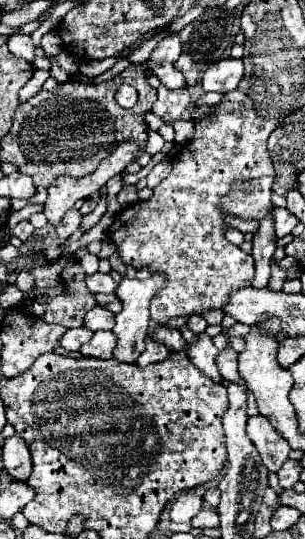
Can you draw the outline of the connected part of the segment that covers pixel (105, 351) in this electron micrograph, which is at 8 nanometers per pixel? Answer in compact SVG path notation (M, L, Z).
M96 332L92 340L80 348L80 354L86 358L108 360L112 358L114 346L116 346L116 336L112 336L112 332Z

